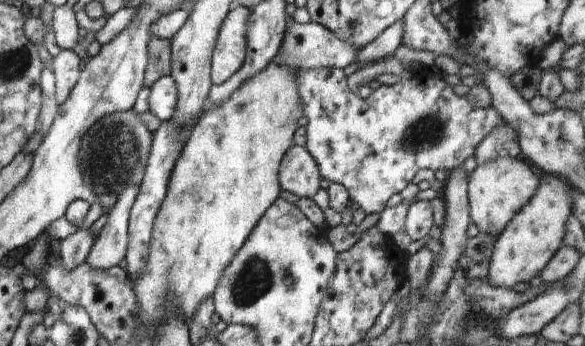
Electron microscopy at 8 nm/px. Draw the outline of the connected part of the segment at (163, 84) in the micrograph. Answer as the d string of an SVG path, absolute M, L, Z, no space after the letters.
M166 75L160 77L150 88L148 110L162 121L169 121L177 101L175 80Z

